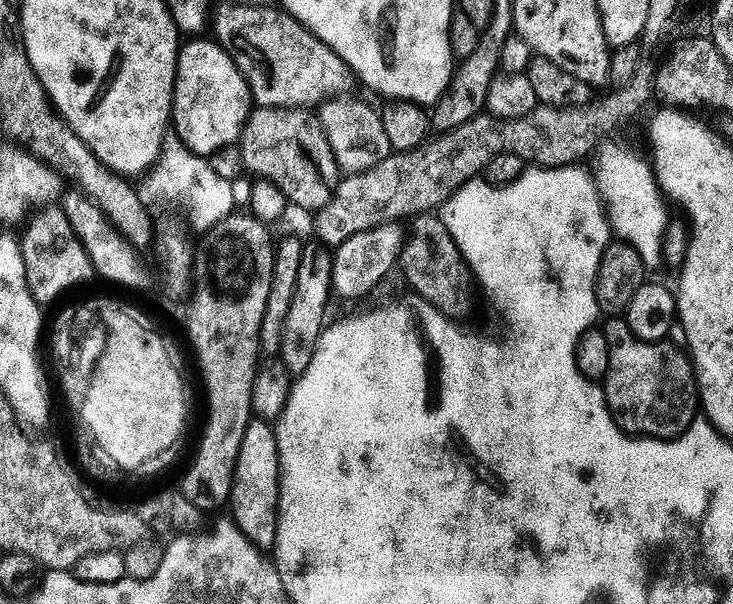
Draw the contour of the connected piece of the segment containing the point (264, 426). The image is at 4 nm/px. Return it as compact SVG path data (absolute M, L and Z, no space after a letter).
M253 419L246 430L246 438L242 438L230 507L231 519L251 544L261 550L275 549L280 525L280 451L275 427L269 421Z

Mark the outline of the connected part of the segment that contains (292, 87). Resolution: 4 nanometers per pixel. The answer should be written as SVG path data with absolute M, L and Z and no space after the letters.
M217 3L210 32L216 43L231 54L246 78L253 101L261 108L308 108L332 93L347 91L348 83L353 83L346 62L279 7Z

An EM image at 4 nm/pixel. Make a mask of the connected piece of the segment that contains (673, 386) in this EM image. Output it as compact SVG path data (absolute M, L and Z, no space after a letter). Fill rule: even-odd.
M612 318L603 325L602 330L610 342L610 370L602 381L604 397L608 399L608 408L620 429L629 436L638 438L638 428L644 430L644 438L650 440L679 440L686 429L698 419L701 411L700 393L698 391L698 373L691 361L676 360L666 362L664 342L658 344L640 340L633 334L627 319ZM648 372L648 374L646 374ZM678 372L678 374L676 374ZM682 390L686 392L684 398Z

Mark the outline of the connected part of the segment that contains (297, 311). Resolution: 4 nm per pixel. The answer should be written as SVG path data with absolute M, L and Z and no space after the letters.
M328 250L322 252L305 251L302 258L302 270L298 270L298 286L294 294L294 302L290 302L290 314L286 314L286 326L282 334L278 358L286 366L293 378L299 378L310 370L310 362L314 362L314 354L318 350L318 342L322 338L328 316L328 303L334 300L332 291L332 257Z

